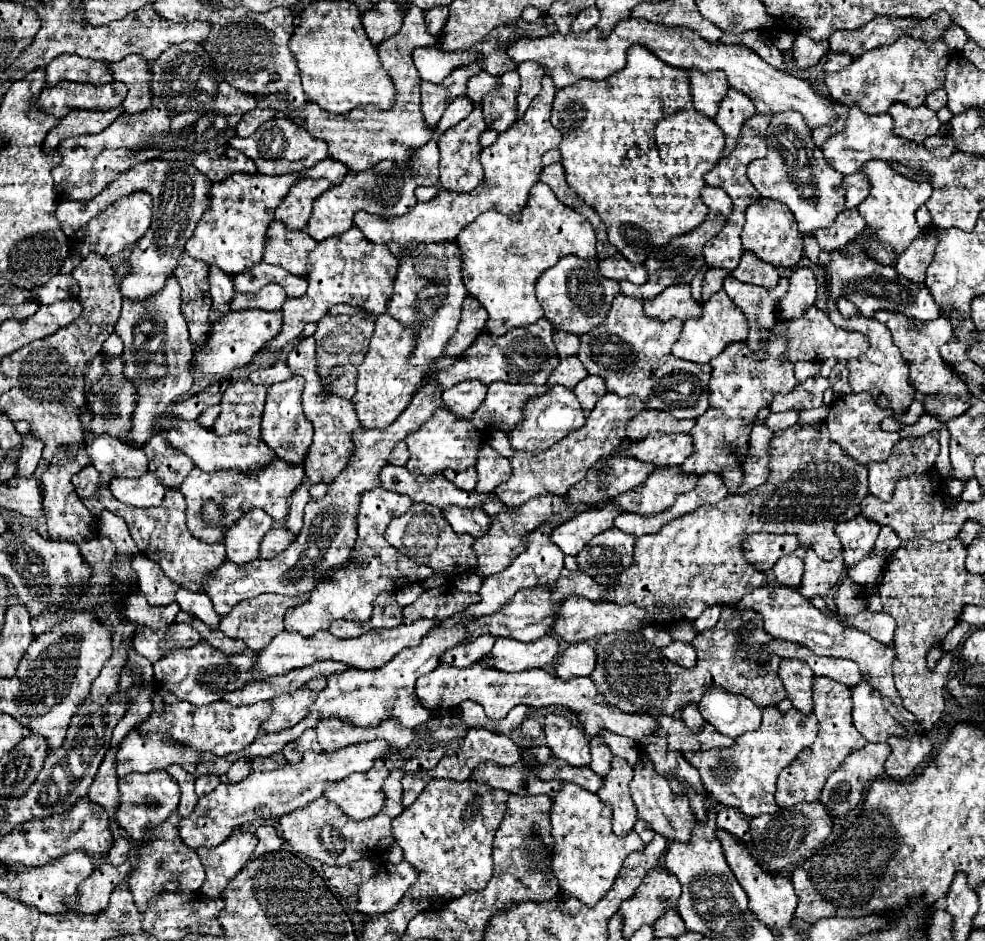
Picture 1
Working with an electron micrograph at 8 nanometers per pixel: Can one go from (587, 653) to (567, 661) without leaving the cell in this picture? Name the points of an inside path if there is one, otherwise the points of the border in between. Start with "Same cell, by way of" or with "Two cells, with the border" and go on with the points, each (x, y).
Same cell, by way of (577, 657)

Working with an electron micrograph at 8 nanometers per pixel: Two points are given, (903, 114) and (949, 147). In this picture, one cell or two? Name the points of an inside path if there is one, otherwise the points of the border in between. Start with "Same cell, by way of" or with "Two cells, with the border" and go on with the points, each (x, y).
Two cells, with the border (922, 143), (923, 141), (927, 140), (927, 137), (935, 136), (938, 133), (938, 130), (941, 128), (942, 124)

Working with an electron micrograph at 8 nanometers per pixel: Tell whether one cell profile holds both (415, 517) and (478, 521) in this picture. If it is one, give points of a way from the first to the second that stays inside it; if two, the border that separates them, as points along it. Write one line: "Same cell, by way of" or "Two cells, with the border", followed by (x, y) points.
Two cells, with the border (443, 510), (444, 520), (448, 521), (448, 524), (451, 525), (455, 533), (469, 534), (475, 538)

